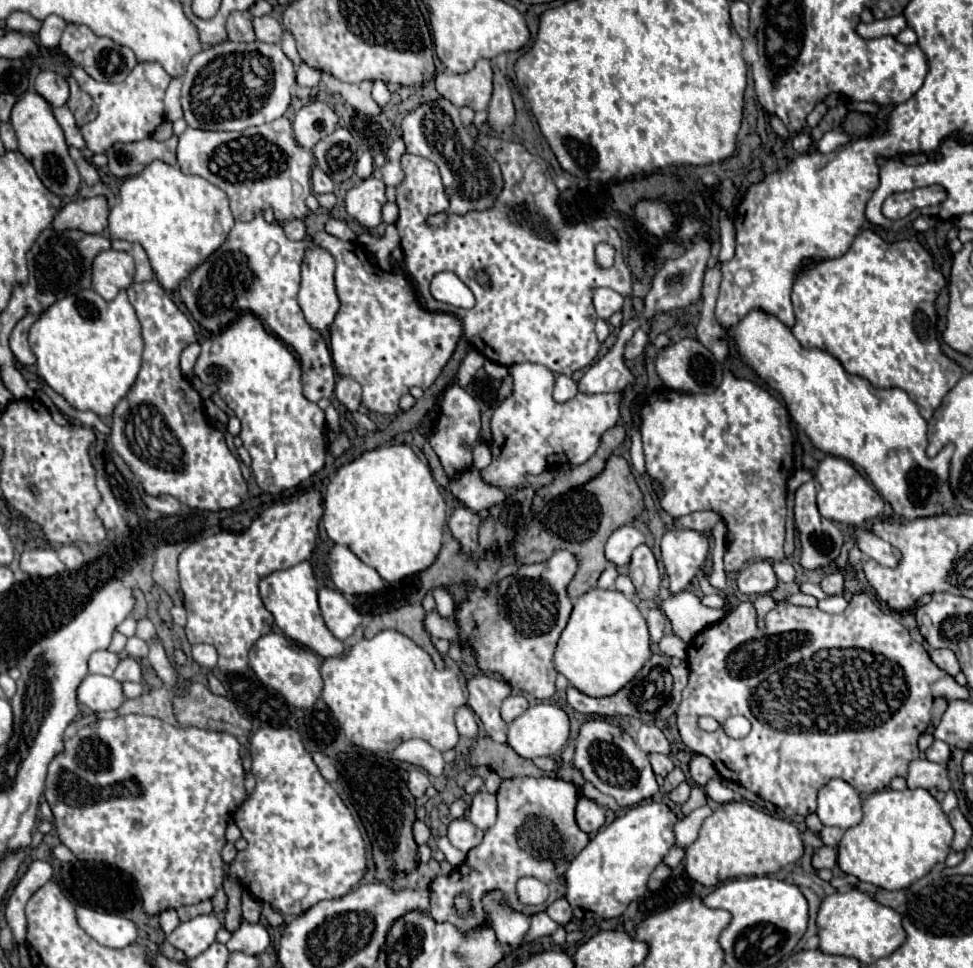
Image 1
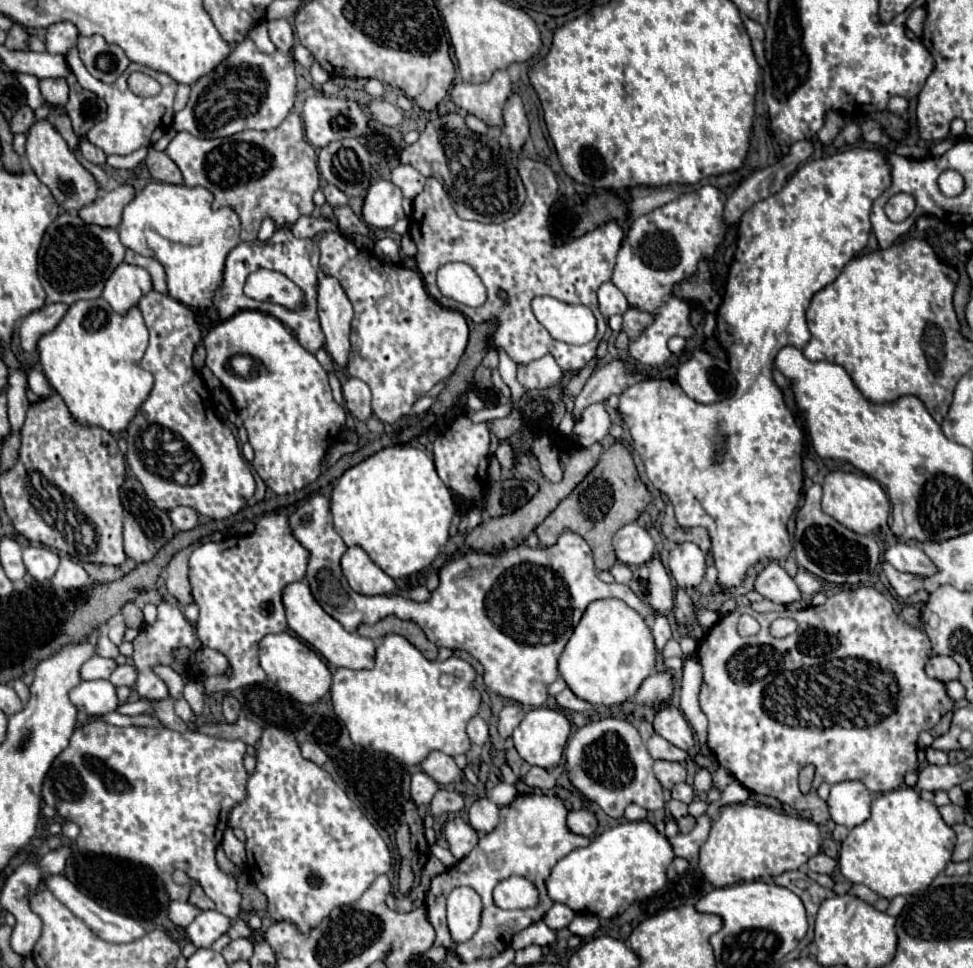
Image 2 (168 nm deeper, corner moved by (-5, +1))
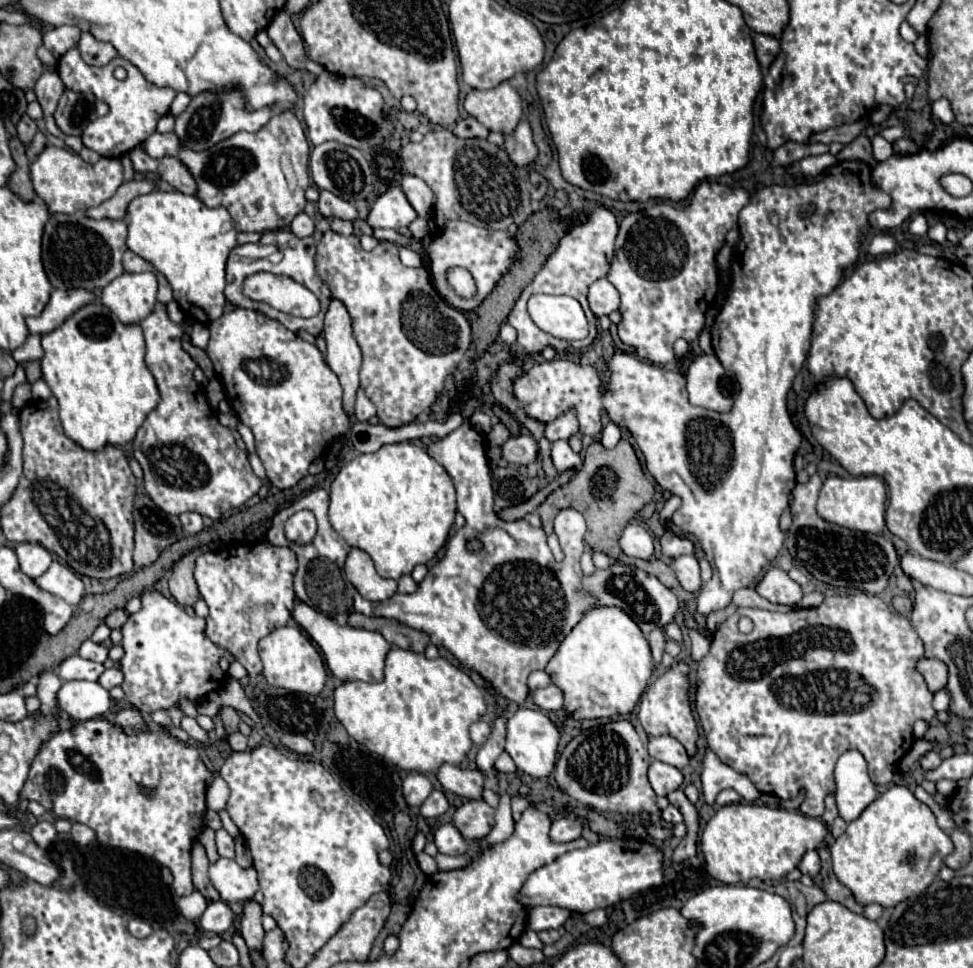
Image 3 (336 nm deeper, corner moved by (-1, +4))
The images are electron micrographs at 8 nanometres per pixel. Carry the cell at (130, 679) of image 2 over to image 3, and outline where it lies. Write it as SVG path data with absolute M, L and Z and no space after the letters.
M109 668L109 670L105 670L101 676L99 676L99 684L103 686L103 688L107 688L107 690L111 690L113 686L119 686L123 682L123 672L121 672L121 668Z

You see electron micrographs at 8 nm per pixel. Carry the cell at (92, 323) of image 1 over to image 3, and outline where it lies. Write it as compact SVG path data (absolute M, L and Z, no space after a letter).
M89 302L69 316L57 330L41 338L43 358L41 372L53 396L59 402L59 416L65 434L85 450L99 450L105 444L127 444L137 428L159 402L159 390L153 374L145 366L145 340L139 324L121 324L119 318L103 304Z

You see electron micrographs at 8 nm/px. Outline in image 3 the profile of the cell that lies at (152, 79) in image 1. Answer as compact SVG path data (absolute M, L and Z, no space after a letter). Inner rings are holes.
M71 48L67 54L61 56L57 72L59 72L65 88L75 90L75 92L87 90L87 92L95 94L97 98L101 98L103 102L109 104L109 114L105 114L103 118L91 122L83 130L83 144L87 148L95 150L97 154L107 156L107 158L119 158L119 156L127 154L129 150L137 148L141 142L145 142L155 132L157 120L163 118L165 114L169 114L169 106L171 106L171 102L175 98L175 90L173 88L161 88L161 86L151 84L125 58L115 58L105 68L97 68L97 66L87 66L83 62L79 50ZM117 66L123 66L127 70L127 78L123 82L119 82L113 76L113 70Z

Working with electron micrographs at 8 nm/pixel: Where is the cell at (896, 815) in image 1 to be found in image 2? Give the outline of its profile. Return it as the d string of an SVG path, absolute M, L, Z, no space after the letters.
M901 787L873 799L871 817L853 827L839 851L839 871L851 883L863 883L879 897L909 897L927 889L945 871L955 847L955 831L945 825L937 807L923 801L913 787Z

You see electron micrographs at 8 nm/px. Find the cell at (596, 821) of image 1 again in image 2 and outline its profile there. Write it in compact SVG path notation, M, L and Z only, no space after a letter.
M581 809L581 811L571 811L567 815L567 829L571 829L571 833L575 835L583 835L583 837L593 837L595 829L597 829L597 819L591 811Z

